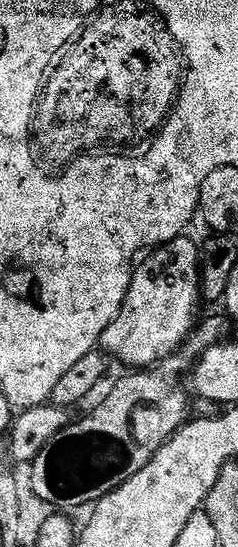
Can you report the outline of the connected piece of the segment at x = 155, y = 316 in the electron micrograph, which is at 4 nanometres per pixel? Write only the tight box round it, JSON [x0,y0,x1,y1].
[99,235,203,367]

